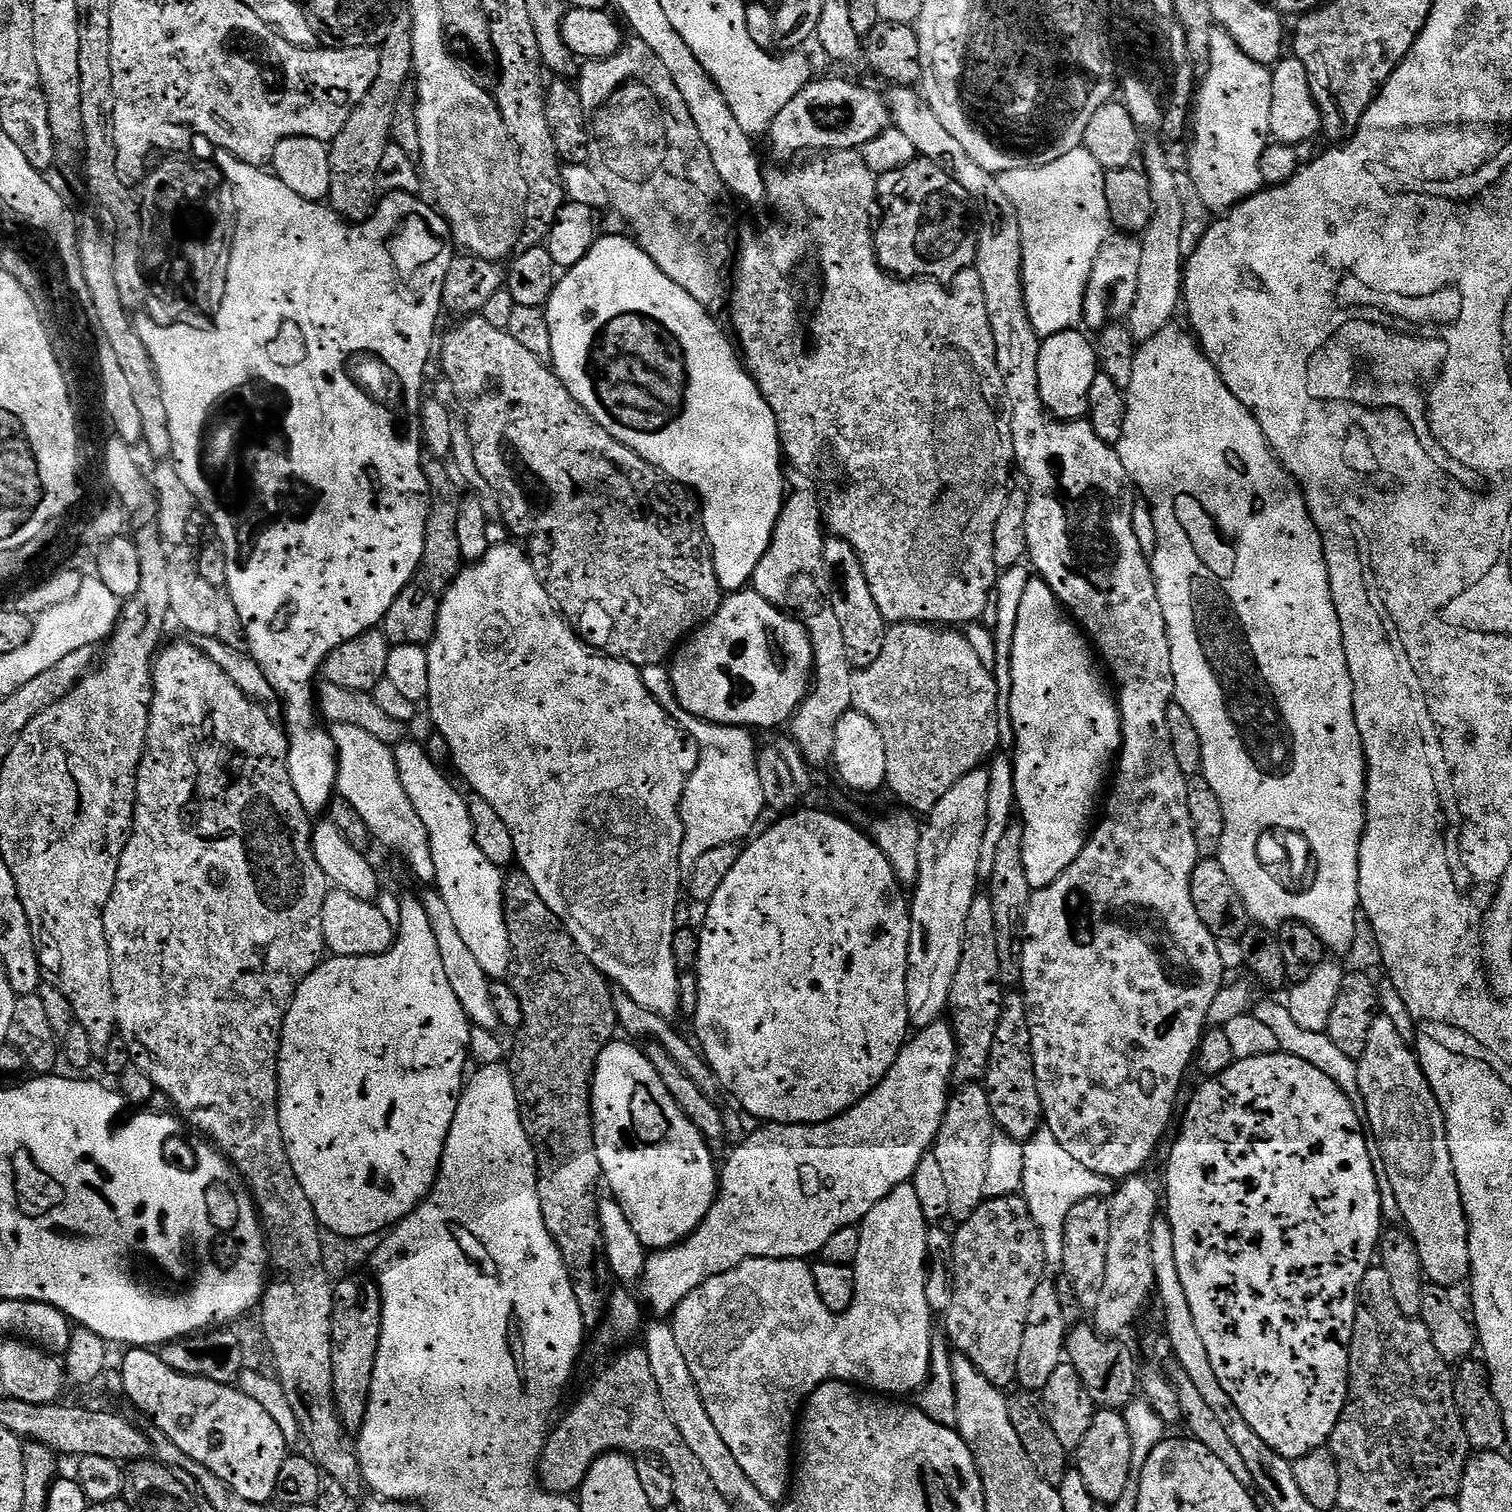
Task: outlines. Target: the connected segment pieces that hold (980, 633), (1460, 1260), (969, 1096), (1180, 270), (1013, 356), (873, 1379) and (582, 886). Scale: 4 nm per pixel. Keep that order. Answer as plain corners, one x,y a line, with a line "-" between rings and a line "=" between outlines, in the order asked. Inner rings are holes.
1016,565
1013,568
1005,569
998,577
994,592
987,599
986,609
983,610
980,622
973,622
967,625
965,636
970,646
974,649
974,654
978,655
982,664
987,669
993,670
995,684
998,686
998,726
1000,748
1006,750
1013,749
1016,739
1013,732
1013,720
1010,712
1010,694
1013,693
1013,672
1012,654
1014,628
1017,624
1018,609
1022,603
1022,593
1029,581
1032,579
1031,571
1027,565
-
984,626
995,628
993,634
=
1377,1015
1374,1026
1370,1026
1370,1038
1366,1040
1366,1050
1360,1055
1357,1068
1358,1086
1365,1099
1366,1124
1374,1137
1379,1159
1380,1156
1384,1159
1382,1174
1390,1180
1403,1223
1418,1246
1418,1258
1422,1258
1425,1277
1433,1284
1441,1284
1449,1290
1455,1289
1455,1284
1460,1284
1463,1280
1465,1283
1471,1277
1472,1263
1468,1219
1460,1197
1458,1178
1454,1174
1454,1162
1450,1158
1450,1142
1442,1106
1422,1070
1413,1045
1402,1042
1402,1034
1398,1034
1394,1022
1390,1022
1386,1015
=
965,1083
951,1093
948,1109
936,1136
934,1154
942,1166
942,1175
950,1189
949,1217
963,1222
978,1210
986,1197
986,1170
990,1166
990,1142
998,1129
992,1118
988,1089
983,1083
=
1145,143
1142,148
1142,168
1148,179
1146,200
1151,205
1151,212
1147,229
1142,236
1142,267
1138,269
1138,294
1134,294
1134,306
1126,317
1128,328
1138,342
1149,340
1173,323
1172,315
1175,314
1176,307
1181,307
1184,287
1186,257
1182,254
1182,206
1179,205
1174,191
1173,169
1168,168
1165,145
1160,144
=
889,87
886,92
888,109
892,111
892,123
895,128
902,130
910,142
914,142
917,153
923,159
934,162
958,186
962,186
965,197
970,201
975,215
979,220
978,239
976,241
975,269
978,278
982,278
982,294
986,294
986,314
990,314
990,326
994,330
994,342
996,343
996,361
998,370
1002,374
1004,383
1004,399
1006,411
1012,418
1012,437
1014,438
1015,463
1018,472
1024,475
1023,483
1028,489
1028,513
1026,514
1026,542
1028,543
1027,559
1031,567
1038,573
1039,579
1045,580
1054,590
1054,594
1060,599
1061,604
1070,613
1073,620
1080,625
1086,633
1089,641
1094,645
1099,659
1106,665
1107,671
1112,671
1111,679
1114,681
1115,691
1118,693
1120,705
1120,725
1122,726
1122,742
1118,763
1114,768
1114,779
1110,784
1112,797
1107,800
1102,808
1102,815
1098,823
1091,829
1088,837
1088,845
1082,850
1082,854
1069,868
1064,871
1057,880
1045,888
1037,888
1032,893
1028,903
1028,911
1024,913
1024,949
1022,950
1021,981
1024,1005
1028,1007
1028,1025
1030,1026
1030,1038
1032,1039
1032,1057
1034,1058
1034,1074
1038,1078
1038,1094
1042,1098
1044,1107
1044,1124
1070,1150
1071,1156
1077,1162
1082,1162
1086,1170
1103,1176
1113,1182
1127,1180
1145,1171
1144,1168
1152,1160
1160,1139
1168,1132
1168,1123
1172,1120
1172,1111
1176,1108
1176,1095
1180,1092
1180,1083
1184,1080
1184,1071
1190,1068
1196,1055
1196,1049
1200,1046
1200,1037
1206,1031
1208,1011
1226,984
1224,979
1224,956
1220,953
1221,945
1206,930
1202,918
1198,918
1198,910
1194,910
1194,902
1190,898
1190,878
1194,874
1197,864
1202,859
1202,853
1194,826
1190,822
1190,806
1186,806
1186,790
1189,777
1184,776
1182,769
1174,754
1174,746
1171,745
1170,730
1167,729
1167,708
1174,703
1176,687
1174,686
1174,674
1172,673
1172,655
1170,654
1170,642
1166,630
1166,618
1162,614
1162,602
1158,602
1158,590
1156,579
1152,573
1149,553
1138,546
1138,538
1134,534
1134,522
1132,521
1133,493
1130,491
1130,481
1126,474
1126,466
1122,466
1122,458
1119,451
1113,445
1102,442
1098,434
1094,434
1092,425
1087,419
1083,420
1057,420
1047,408
1044,407
1040,391
1038,390
1038,354
1040,353
1041,337
1036,335
1034,326
1026,314
1026,302
1024,301
1024,279
1022,278
1022,234
1018,226
1016,212
1010,206
1008,199
1002,194
998,186
996,176
991,172
982,170
966,150
958,143
958,138
952,136
946,126
942,126
938,114
930,110
930,106
924,100
923,95
915,87
898,88
=
911,1182
898,1186
866,1214
866,1218
859,1225
860,1229
860,1253
854,1265
856,1269
856,1297
845,1312
831,1312
826,1310
822,1298
818,1298
818,1290
814,1286
814,1274
812,1264
808,1260
775,1260
774,1258
754,1258
742,1262
734,1270
726,1274
718,1274
710,1278
698,1290
694,1290
681,1302
671,1317
670,1323
674,1330
674,1338
678,1338
678,1346
690,1365
690,1374
694,1374
694,1382
702,1394
702,1402
706,1402
706,1411
717,1428
718,1434
722,1434
722,1442
730,1446
730,1454
738,1458
738,1466
758,1486
758,1494
762,1494
767,1500
780,1502
789,1495
790,1485
794,1480
794,1429
798,1424
798,1417
802,1412
802,1405
812,1395
814,1389
831,1380
843,1380
845,1384
855,1384
865,1390
871,1390
876,1394
887,1394
892,1398
904,1398
907,1392
919,1393
928,1381
932,1372
932,1319
934,1313
927,1304
926,1284
929,1272
929,1256
927,1248
928,1231
930,1221
922,1214
922,1206
918,1203
918,1194
914,1194
914,1186
=
516,542
493,544
481,560
461,567
455,582
444,591
439,597
439,601
438,626
432,643
427,645
428,661
430,662
430,686
428,687
426,707
428,707
429,714
432,715
433,726
440,731
437,732
439,739
444,740
446,746
449,747
451,765
456,766
457,770
460,771
461,778
472,787
471,791
477,796
486,798
486,802
490,802
490,806
494,806
495,812
501,816
502,822
506,822
506,827
510,829
510,838
514,838
515,863
518,865
519,871
523,872
526,878
530,878
534,890
538,890
538,898
542,898
542,902
546,902
546,906
550,906
550,910
554,910
554,914
564,923
564,929
574,938
574,942
580,947
582,954
586,954
586,958
590,958
592,965
602,975
607,976
619,991
625,992
630,998
634,998
634,1002
638,1002
638,1006
642,1006
659,1016
672,1018
672,1015
677,1015
680,1012
680,978
682,975
674,962
674,934
678,927
676,907
680,904
680,892
682,896
682,880
680,884
682,861
680,855
684,841
684,827
680,817
680,803
682,802
682,794
686,790
686,782
700,764
700,748
696,744
696,739
685,734
682,728
679,728
672,721
671,715
673,713
669,709
663,708
652,697
650,690
646,690
646,686
642,682
642,674
636,665
625,660
619,660
616,664
612,664
612,660
596,660
596,656
588,656
588,652
584,652
584,648
580,648
580,644
576,644
576,640
572,640
572,632
568,632
568,628
564,628
564,624
560,624
560,620
556,620
556,612
552,612
552,604
548,604
548,596
545,596
544,592
540,592
540,586
536,584
536,576
532,576
532,570
528,567
528,563
525,563
524,556
520,556
520,552
516,552

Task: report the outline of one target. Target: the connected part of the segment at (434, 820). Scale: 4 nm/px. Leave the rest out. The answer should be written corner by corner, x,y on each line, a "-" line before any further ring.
408,738
395,745
394,751
406,798
410,798
430,838
436,871
435,887
454,917
454,926
458,926
462,942
470,946
470,954
474,954
478,966
482,966
493,981
503,981
512,966
512,947
504,921
505,873
496,868
482,850
478,850
465,793
460,793
448,781
448,772
443,767
430,760
425,745
415,744

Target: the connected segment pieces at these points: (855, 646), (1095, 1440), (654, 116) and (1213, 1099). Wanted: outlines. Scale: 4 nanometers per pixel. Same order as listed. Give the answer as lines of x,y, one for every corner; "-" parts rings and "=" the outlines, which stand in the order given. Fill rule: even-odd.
834,535
825,539
824,561
832,578
830,599
834,606
834,614
838,614
838,622
842,625
846,658
856,670
874,666
878,654
882,654
889,625
882,618
882,610
878,610
878,602
874,602
874,594
870,594
870,582
866,582
862,562
850,542
=
1115,1408
1097,1411
1090,1430
1086,1430
1086,1438
1082,1438
1082,1446
1074,1453
1074,1468
1082,1474
1082,1480
1086,1482
1086,1488
1096,1499
1097,1505
1114,1506
1118,1498
1126,1494
1126,1486
1134,1479
1134,1469
1130,1430
1124,1421
1123,1411
=
635,38
629,39
629,41
629,44
627,41
612,57
587,61
579,69
578,87
588,122
588,164
594,170
594,175
598,177
598,182
602,182
602,190
606,192
611,211
616,211
632,227
631,235
645,254
656,263
658,270
662,270
662,274
666,274
666,278
678,282
678,286
682,286
682,290
686,290
686,294
690,294
690,298
697,300
704,308
712,310
715,309
715,304
720,304
723,300
725,303
724,267
727,264
729,267
734,256
733,245
732,248
728,245
728,235
731,234
732,228
728,225
727,218
724,217
723,206
720,205
724,196
726,197
726,189
718,178
718,170
714,170
710,150
706,150
706,145
698,135
698,126
694,126
694,118
690,118
690,110
686,110
686,102
682,99
682,94
678,94
678,86
674,86
674,78
670,78
666,66
662,66
658,54
654,54
654,50
650,50
650,46
646,46
646,42
=
1278,1051
1274,1054
1262,1054
1254,1058
1237,1060
1222,1074
1207,1077
1203,1083
1204,1085
1193,1094
1192,1101
1189,1102
1188,1109
1184,1112
1184,1125
1181,1126
1180,1137
1177,1138
1176,1145
1172,1148
1168,1166
1166,1219
1174,1234
1174,1258
1178,1262
1178,1278
1182,1278
1182,1286
1186,1286
1186,1298
1190,1298
1190,1310
1194,1313
1194,1326
1198,1326
1198,1334
1202,1334
1202,1342
1206,1342
1206,1354
1210,1354
1210,1366
1214,1366
1214,1374
1218,1374
1218,1382
1222,1382
1222,1390
1226,1390
1226,1394
1230,1394
1234,1406
1240,1411
1242,1418
1246,1418
1246,1422
1250,1422
1254,1434
1258,1434
1258,1438
1262,1438
1262,1442
1266,1442
1266,1446
1273,1448
1279,1456
1285,1456
1291,1462
1310,1454
1315,1448
1325,1447
1331,1441
1334,1426
1339,1422
1340,1416
1344,1412
1344,1406
1348,1403
1348,1353
1352,1335
1356,1329
1356,1297
1360,1295
1360,1283
1370,1267
1369,1261
1367,1262
1368,1256
1375,1257
1377,1255
1382,1225
1386,1220
1380,1201
1378,1168
1377,1165
1376,1168
1372,1165
1374,1152
1370,1147
1370,1140
1366,1135
1362,1116
1355,1112
1355,1108
1346,1094
1334,1081
1331,1081
1317,1067
1301,1058
1292,1057
1284,1051

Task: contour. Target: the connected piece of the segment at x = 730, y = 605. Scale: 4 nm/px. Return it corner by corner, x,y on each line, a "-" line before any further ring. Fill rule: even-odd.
741,590
725,595
721,599
718,611
679,645
678,651
671,657
670,671
675,703
677,705
681,704
689,712
689,717
707,720
709,724
722,724
729,728
746,728
749,730
776,728
779,724
787,725
795,716
796,711
799,710
802,701
808,696
808,690
814,675
812,639
808,636
808,629
795,616
785,612
782,608
776,608
770,602
766,602
766,598
762,598
762,594
758,594
755,590

